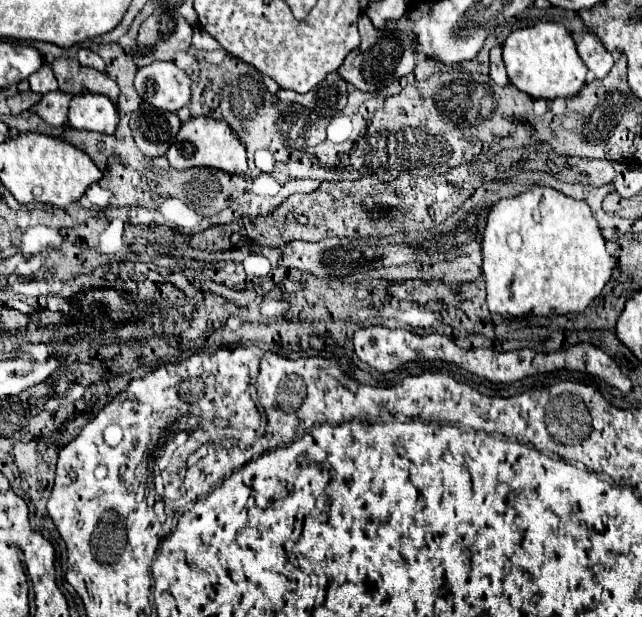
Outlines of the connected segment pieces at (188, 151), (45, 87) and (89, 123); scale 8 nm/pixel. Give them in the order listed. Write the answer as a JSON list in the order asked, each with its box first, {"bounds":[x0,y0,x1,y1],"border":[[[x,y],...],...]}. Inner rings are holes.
[{"bounds":[166,116,246,174],"border":[[[206,116],[190,118],[182,124],[176,142],[166,152],[170,166],[176,170],[186,170],[192,166],[208,166],[218,168],[230,174],[244,174],[246,172],[246,148],[232,132],[232,128],[224,120],[214,120]]]},{"bounds":[28,64,58,94],"border":[[[44,64],[44,66],[42,66],[38,72],[30,74],[28,82],[30,82],[30,88],[32,88],[34,92],[38,92],[38,94],[58,90],[58,82],[56,82],[54,72],[52,72],[52,68],[50,68],[48,64]]]},{"bounds":[68,94,118,134],"border":[[[80,94],[70,102],[68,122],[78,130],[112,134],[118,126],[118,110],[108,96]]]}]

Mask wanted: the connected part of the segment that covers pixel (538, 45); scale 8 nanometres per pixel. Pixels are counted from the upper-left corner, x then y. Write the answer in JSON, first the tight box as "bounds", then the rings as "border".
{"bounds":[502,22,588,98],"border":[[[536,22],[534,26],[514,30],[502,44],[502,60],[510,84],[532,98],[570,98],[576,96],[576,92],[580,92],[580,88],[586,84],[588,68],[578,56],[570,32],[558,22]]]}

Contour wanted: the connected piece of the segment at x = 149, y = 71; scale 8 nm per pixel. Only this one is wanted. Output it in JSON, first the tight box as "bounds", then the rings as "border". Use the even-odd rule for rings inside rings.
{"bounds":[134,62,192,112],"border":[[[152,62],[138,68],[134,86],[144,102],[170,112],[186,106],[192,94],[192,80],[174,62]]]}

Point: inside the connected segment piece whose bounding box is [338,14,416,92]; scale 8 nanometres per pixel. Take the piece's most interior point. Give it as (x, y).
(384, 56)

